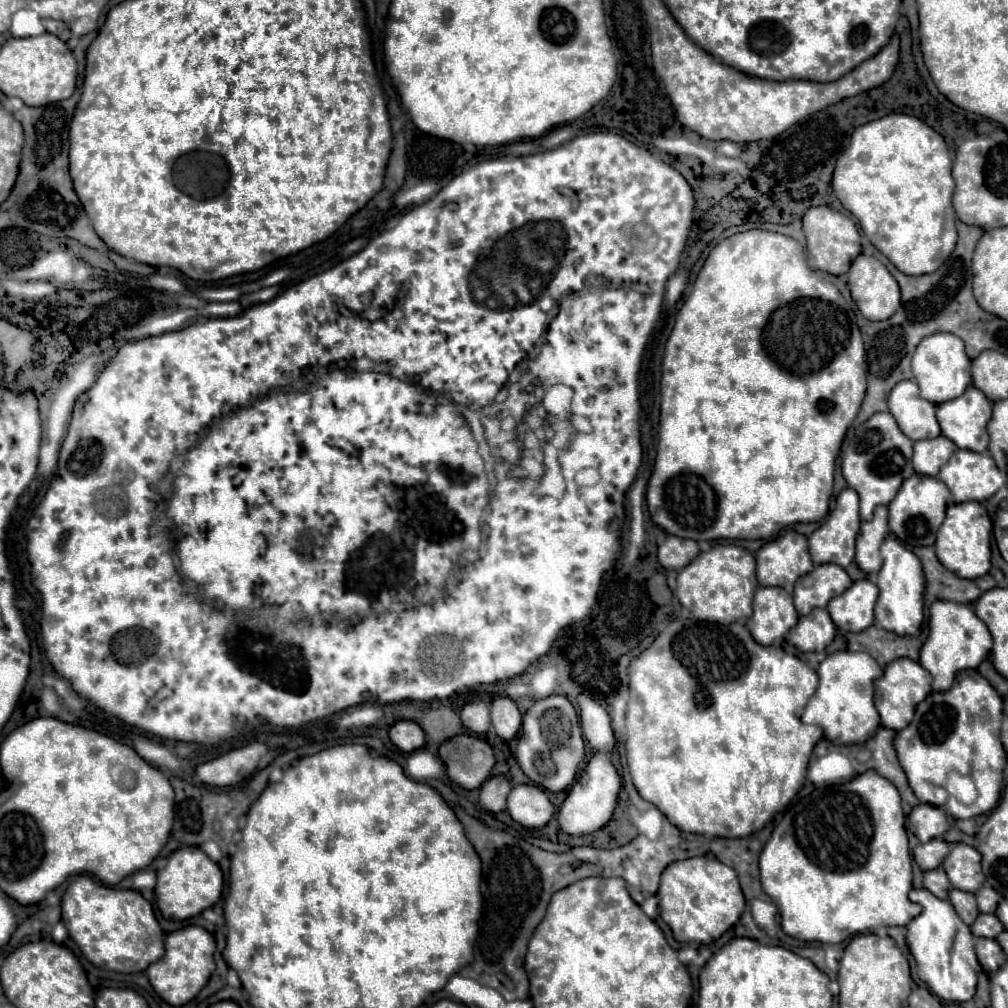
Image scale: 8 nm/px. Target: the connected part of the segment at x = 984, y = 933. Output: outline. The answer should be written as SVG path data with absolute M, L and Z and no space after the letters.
M980 913L976 917L976 921L970 925L970 929L972 929L972 933L976 937L990 937L990 939L994 939L994 937L998 937L1004 931L1004 925L1000 923L1000 919L996 915Z

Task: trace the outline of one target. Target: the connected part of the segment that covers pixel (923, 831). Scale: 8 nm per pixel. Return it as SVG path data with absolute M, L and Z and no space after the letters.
M922 803L912 809L908 821L914 827L914 835L920 839L920 843L928 843L930 839L942 837L950 827L950 819L946 817L944 809Z

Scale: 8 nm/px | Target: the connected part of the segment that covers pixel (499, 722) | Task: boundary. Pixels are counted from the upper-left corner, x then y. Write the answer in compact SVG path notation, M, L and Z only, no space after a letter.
M496 697L492 701L490 717L492 717L494 731L500 739L510 741L518 735L520 725L522 725L522 715L510 697Z

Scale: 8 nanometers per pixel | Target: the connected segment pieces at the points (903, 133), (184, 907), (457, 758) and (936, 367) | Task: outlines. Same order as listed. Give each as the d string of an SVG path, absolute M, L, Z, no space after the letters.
M892 113L882 119L860 125L852 133L848 149L838 157L832 191L840 203L858 219L862 233L868 241L884 253L898 271L906 275L934 273L956 247L956 215L952 206L955 182L952 177L952 160L944 139L918 117Z
M180 847L170 857L162 871L158 871L156 883L156 903L164 919L168 921L184 921L200 915L204 909L212 907L222 895L222 871L220 867L208 859L200 847Z
M456 735L444 741L438 749L438 757L446 765L446 775L450 781L462 789L478 789L494 767L492 747L476 735Z
M934 333L924 337L912 357L912 373L920 385L920 395L934 405L960 397L970 385L970 359L964 351L964 341L952 333Z

